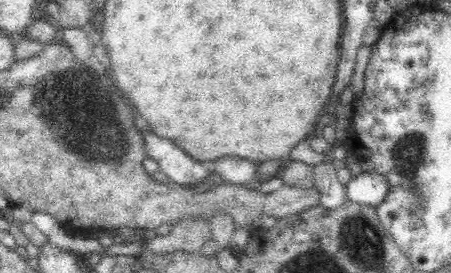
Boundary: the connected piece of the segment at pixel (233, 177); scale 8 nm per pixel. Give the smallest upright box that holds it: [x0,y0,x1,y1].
[210,156,260,187]

